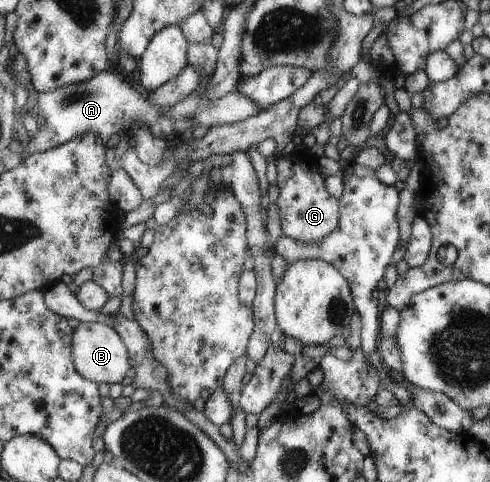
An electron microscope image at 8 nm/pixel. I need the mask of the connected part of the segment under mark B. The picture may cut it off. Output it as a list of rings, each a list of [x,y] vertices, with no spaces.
[[[79,322],[73,329],[71,356],[75,370],[94,383],[118,383],[125,375],[130,375],[129,353],[118,332],[108,324]]]

